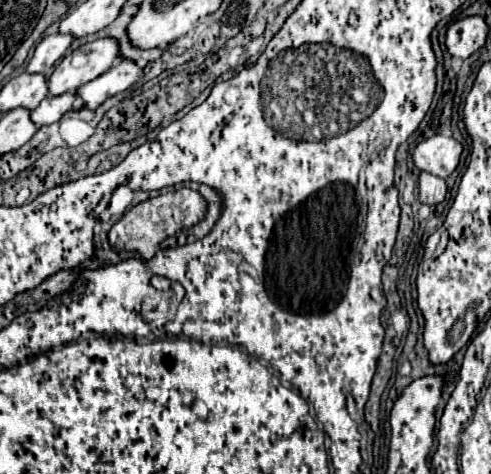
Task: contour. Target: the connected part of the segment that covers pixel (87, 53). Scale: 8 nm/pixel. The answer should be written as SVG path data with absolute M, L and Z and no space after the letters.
M99 38L79 46L53 70L53 76L49 78L49 94L59 96L65 92L75 92L83 84L107 72L117 56L119 42L115 38Z

